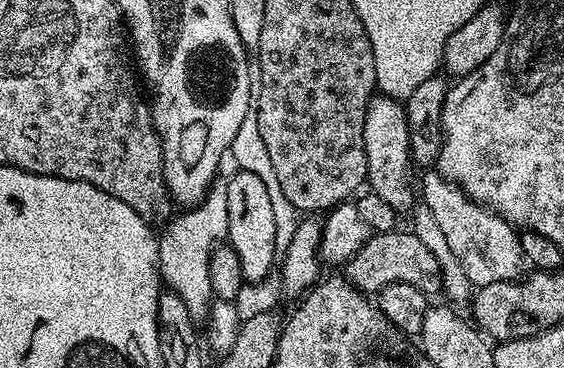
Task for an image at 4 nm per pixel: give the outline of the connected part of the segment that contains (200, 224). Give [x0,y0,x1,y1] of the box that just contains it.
[157,173,229,317]

